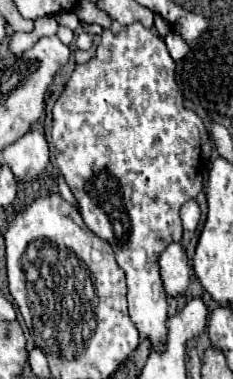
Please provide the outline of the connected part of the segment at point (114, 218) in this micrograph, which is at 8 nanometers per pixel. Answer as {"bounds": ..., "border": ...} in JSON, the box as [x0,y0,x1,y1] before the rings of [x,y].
{"bounds":[52,23,212,351],"border":[[[142,23],[126,25],[118,35],[106,29],[94,57],[88,63],[76,63],[54,103],[52,141],[58,169],[78,201],[78,211],[86,227],[110,243],[118,265],[126,273],[130,321],[138,329],[140,339],[150,341],[150,351],[166,351],[168,301],[158,271],[158,259],[170,243],[180,243],[182,239],[178,211],[200,193],[212,155],[212,143],[202,119],[184,107],[184,97],[176,83],[176,63],[164,39]]]}

